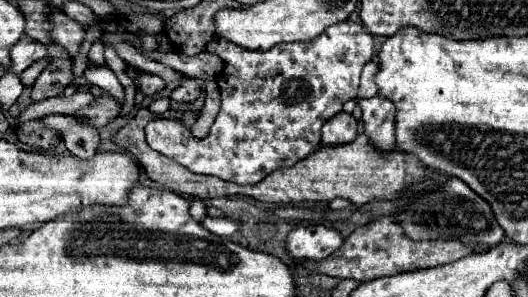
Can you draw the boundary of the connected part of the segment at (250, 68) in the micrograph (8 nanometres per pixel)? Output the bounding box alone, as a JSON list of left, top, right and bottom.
[146,19,374,185]

